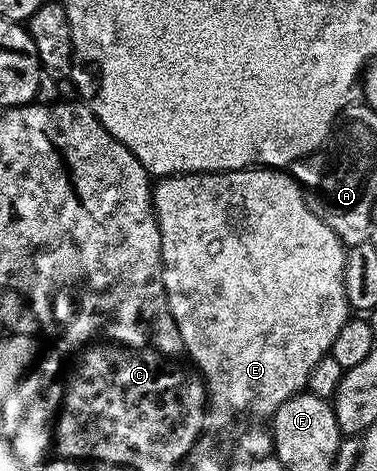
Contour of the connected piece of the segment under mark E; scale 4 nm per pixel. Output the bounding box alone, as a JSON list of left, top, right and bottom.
[151,167,353,423]

